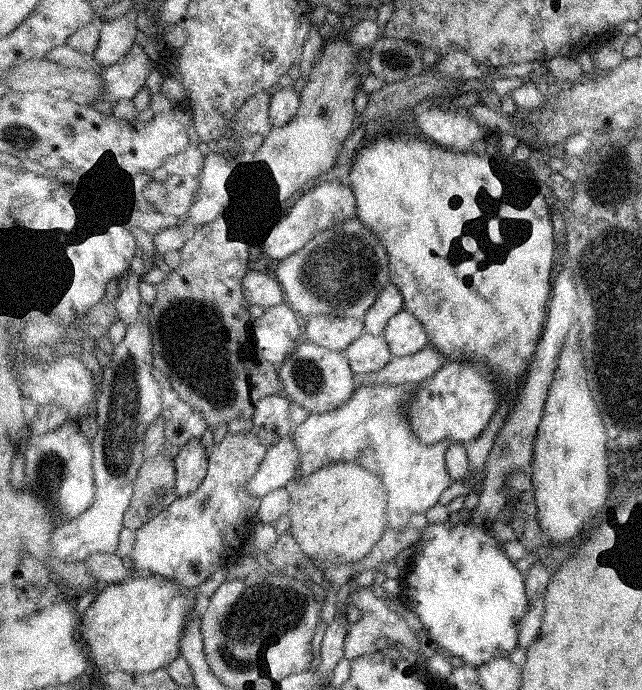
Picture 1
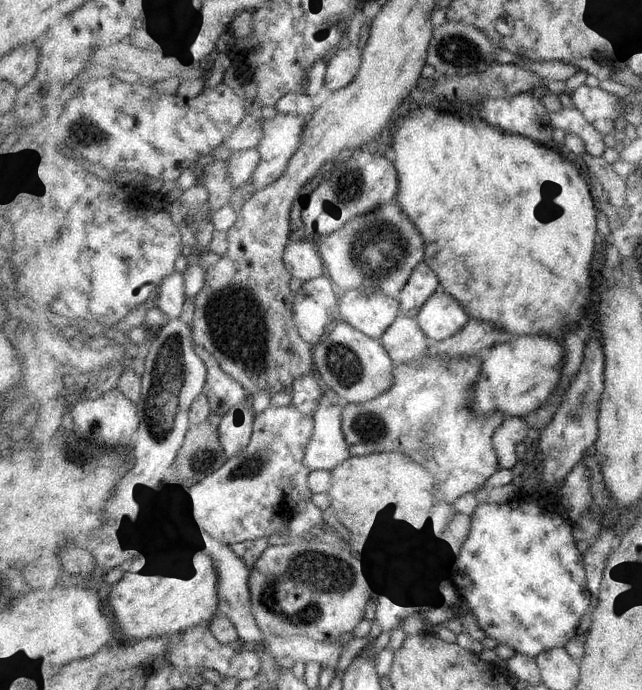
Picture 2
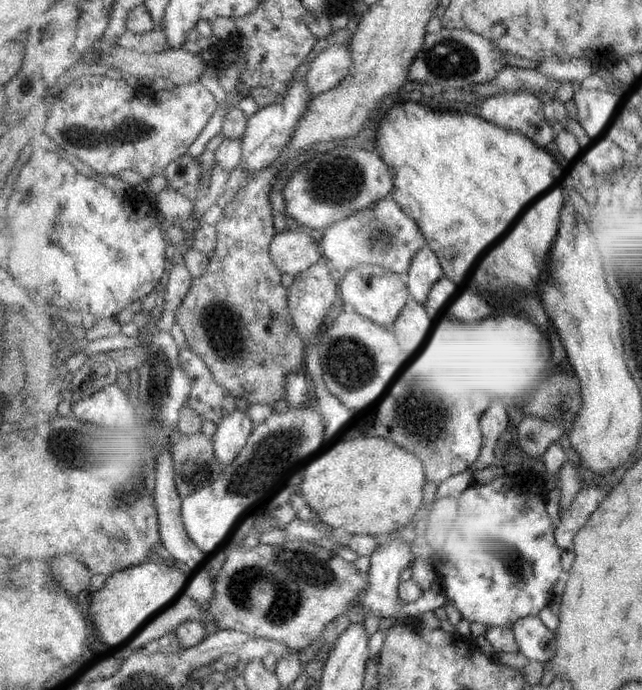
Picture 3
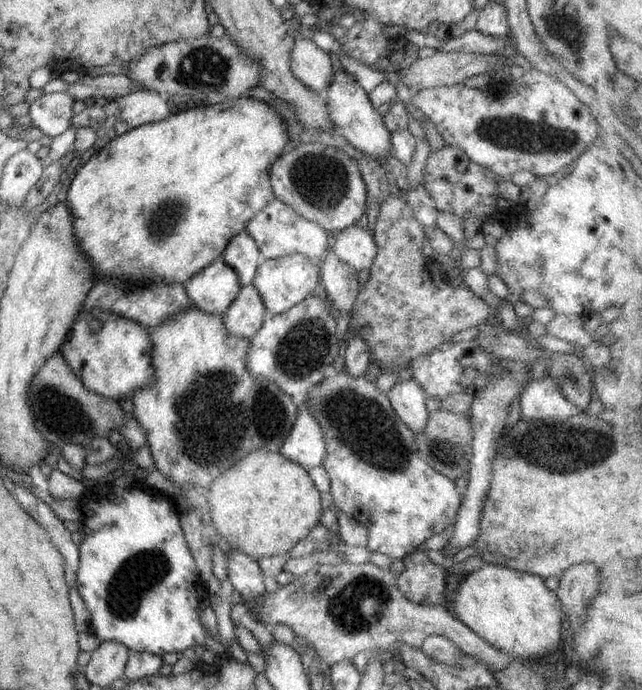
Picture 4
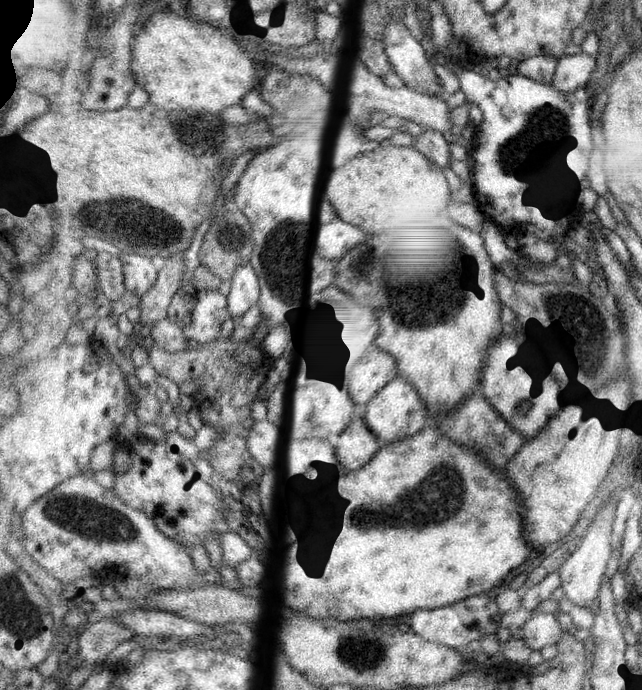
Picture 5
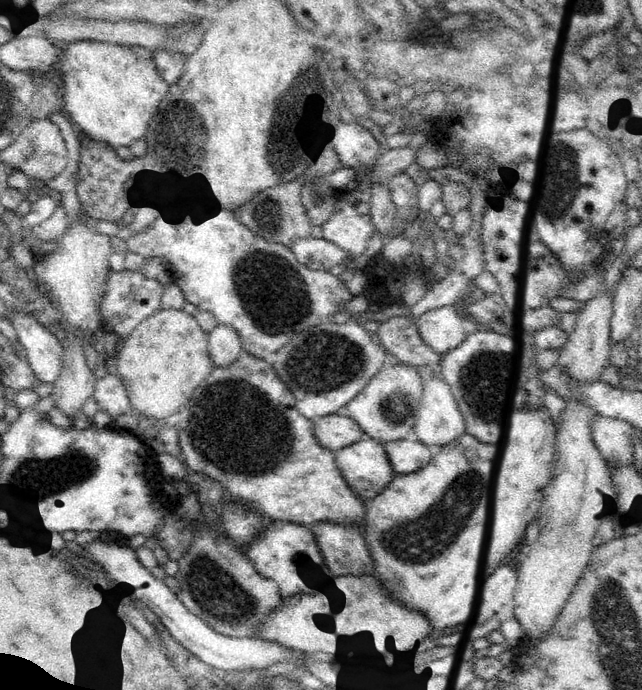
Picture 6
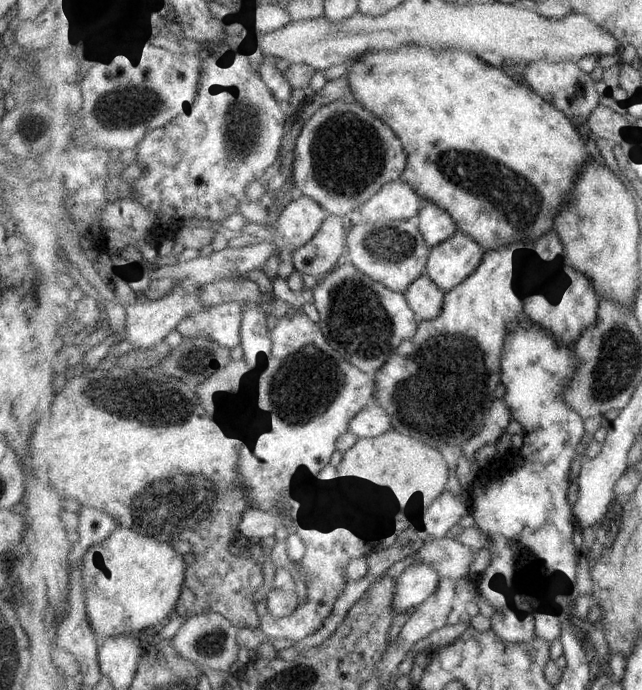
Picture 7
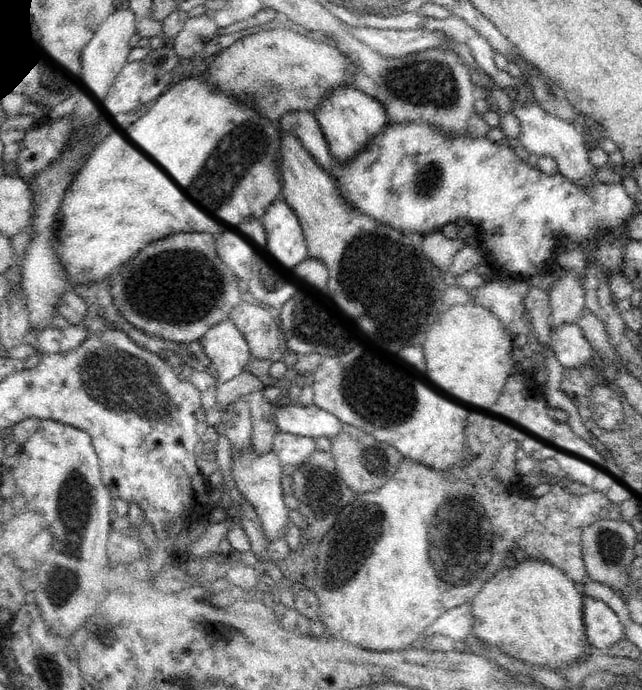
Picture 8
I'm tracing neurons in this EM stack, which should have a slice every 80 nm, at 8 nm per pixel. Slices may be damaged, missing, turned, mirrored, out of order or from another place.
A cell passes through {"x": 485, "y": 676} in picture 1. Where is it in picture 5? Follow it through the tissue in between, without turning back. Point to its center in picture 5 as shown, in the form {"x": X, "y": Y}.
{"x": 575, "y": 71}

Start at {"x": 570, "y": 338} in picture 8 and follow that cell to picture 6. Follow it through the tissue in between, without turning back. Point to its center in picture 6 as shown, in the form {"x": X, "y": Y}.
{"x": 43, "y": 357}

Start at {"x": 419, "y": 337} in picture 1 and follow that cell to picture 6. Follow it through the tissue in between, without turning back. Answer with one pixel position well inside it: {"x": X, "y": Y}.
{"x": 365, "y": 469}

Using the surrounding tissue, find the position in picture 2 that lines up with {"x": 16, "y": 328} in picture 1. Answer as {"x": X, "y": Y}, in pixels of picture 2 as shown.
{"x": 59, "y": 324}

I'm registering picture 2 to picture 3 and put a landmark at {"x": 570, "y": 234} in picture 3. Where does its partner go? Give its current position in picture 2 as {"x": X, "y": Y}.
{"x": 603, "y": 240}

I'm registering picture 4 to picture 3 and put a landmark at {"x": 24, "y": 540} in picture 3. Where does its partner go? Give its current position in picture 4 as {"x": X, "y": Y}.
{"x": 627, "y": 547}

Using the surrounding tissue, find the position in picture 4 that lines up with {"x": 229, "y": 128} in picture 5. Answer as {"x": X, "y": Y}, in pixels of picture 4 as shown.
{"x": 470, "y": 556}

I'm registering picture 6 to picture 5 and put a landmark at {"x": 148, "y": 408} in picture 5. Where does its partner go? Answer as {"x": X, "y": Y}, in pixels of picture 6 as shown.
{"x": 458, "y": 204}

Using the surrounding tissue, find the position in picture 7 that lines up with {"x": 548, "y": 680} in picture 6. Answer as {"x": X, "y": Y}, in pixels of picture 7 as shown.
{"x": 624, "y": 17}

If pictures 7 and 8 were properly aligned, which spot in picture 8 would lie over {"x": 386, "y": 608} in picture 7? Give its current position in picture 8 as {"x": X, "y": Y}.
{"x": 597, "y": 393}

